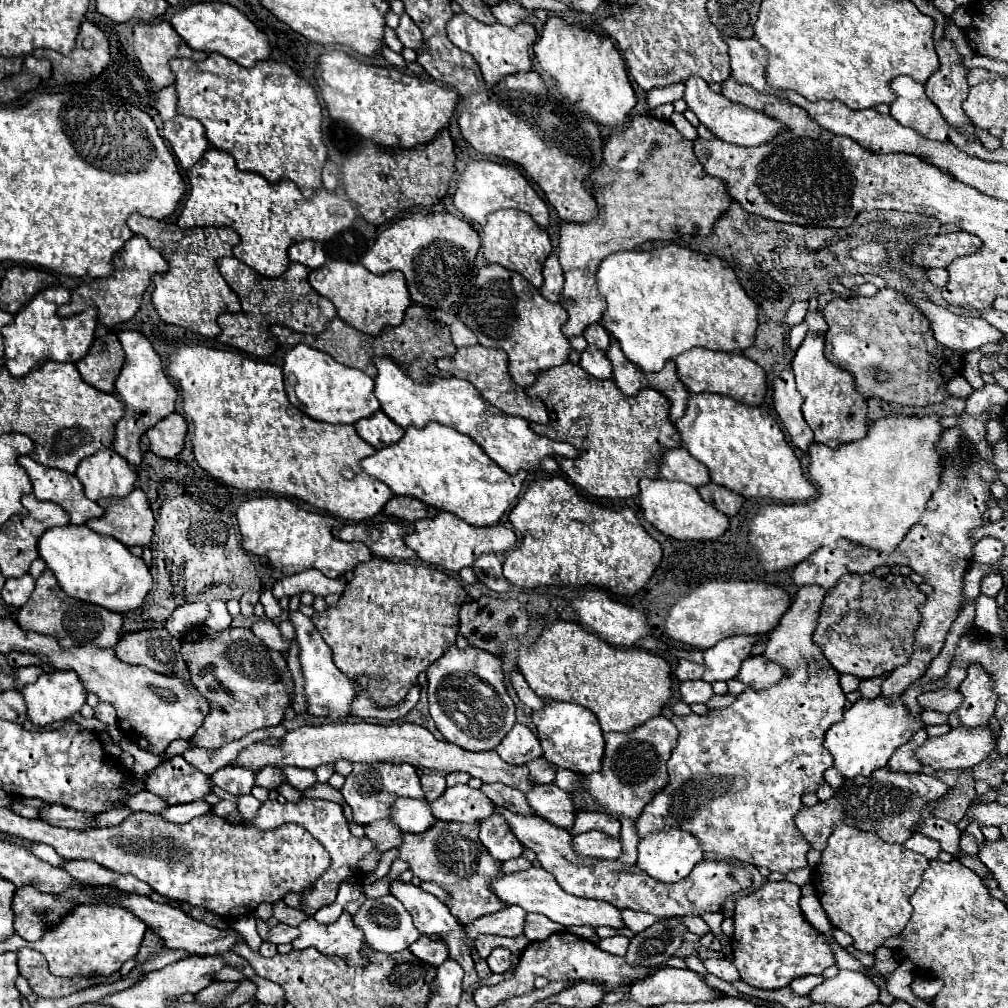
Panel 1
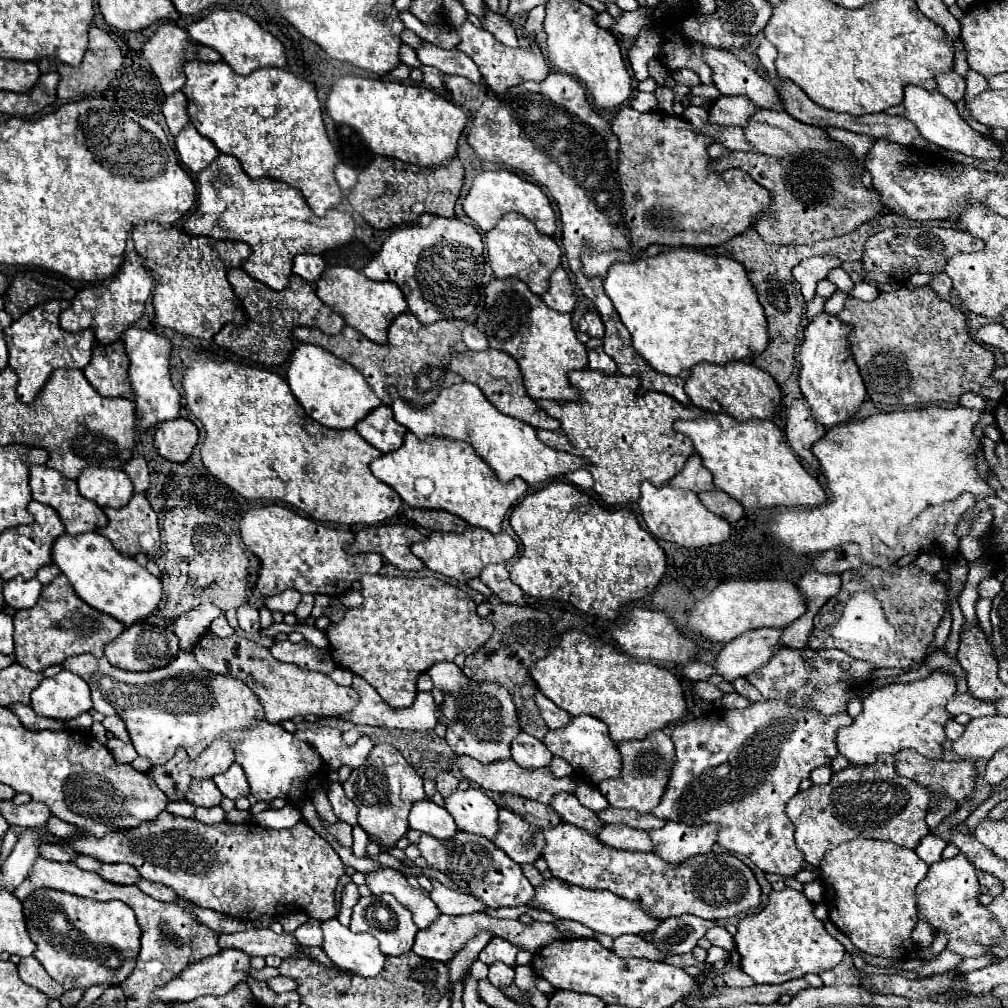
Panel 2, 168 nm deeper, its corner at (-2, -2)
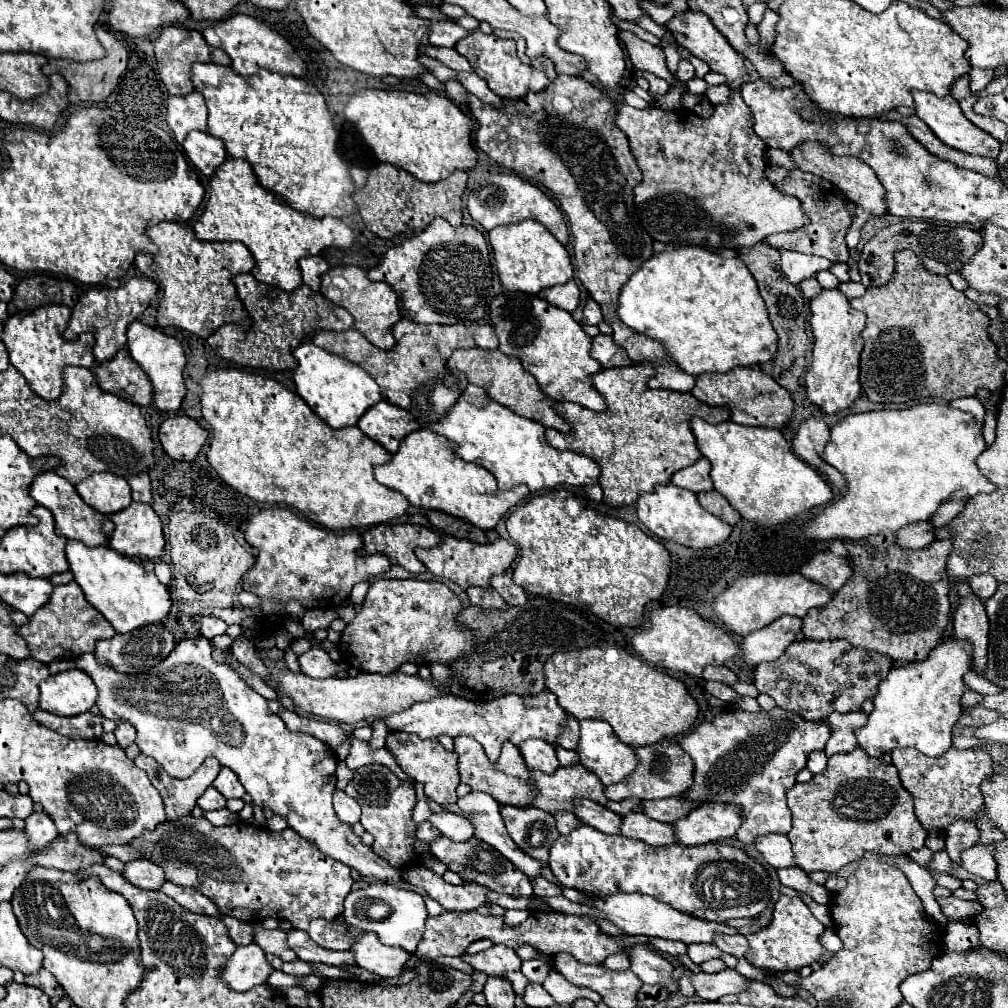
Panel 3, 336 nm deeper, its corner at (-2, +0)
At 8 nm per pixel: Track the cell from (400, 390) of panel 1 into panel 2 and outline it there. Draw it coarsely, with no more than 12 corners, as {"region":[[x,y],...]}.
{"region":[[476,384],[412,408],[388,388],[398,424],[420,440],[472,444],[502,484],[534,486],[588,466],[498,412]]}

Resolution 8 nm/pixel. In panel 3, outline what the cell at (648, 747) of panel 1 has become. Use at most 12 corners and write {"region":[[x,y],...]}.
{"region":[[678,744],[636,748],[630,778],[604,788],[608,800],[662,800],[692,784]]}

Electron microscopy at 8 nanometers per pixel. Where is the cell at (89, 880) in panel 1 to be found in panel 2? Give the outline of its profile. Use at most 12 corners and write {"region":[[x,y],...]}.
{"region":[[104,864],[98,874],[116,884],[142,878],[130,864]]}

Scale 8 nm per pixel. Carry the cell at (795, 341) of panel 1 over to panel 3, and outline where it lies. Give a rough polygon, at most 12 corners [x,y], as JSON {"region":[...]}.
{"region":[[816,278],[804,280],[800,290],[806,298],[814,296],[822,290]]}

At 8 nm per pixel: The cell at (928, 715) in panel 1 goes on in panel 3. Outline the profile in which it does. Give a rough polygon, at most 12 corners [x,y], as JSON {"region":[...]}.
{"region":[[972,706],[960,716],[958,726],[994,722],[1000,714]]}

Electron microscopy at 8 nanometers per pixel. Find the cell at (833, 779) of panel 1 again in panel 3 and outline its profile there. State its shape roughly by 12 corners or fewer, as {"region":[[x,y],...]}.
{"region":[[832,712],[826,756],[858,746],[854,732],[868,720],[862,712]]}

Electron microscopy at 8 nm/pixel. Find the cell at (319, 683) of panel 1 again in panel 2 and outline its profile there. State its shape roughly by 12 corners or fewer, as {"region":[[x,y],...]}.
{"region":[[354,675],[360,704],[344,716],[354,724],[434,730],[452,724],[430,692],[418,691],[408,708],[392,708]]}

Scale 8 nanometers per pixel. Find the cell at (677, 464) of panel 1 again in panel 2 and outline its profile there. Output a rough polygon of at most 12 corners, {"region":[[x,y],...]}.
{"region":[[700,456],[688,458],[670,486],[692,492],[714,490],[712,474]]}

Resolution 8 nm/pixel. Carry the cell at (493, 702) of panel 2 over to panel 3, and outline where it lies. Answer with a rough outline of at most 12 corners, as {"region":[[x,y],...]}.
{"region":[[454,740],[460,780],[500,804],[532,804],[528,768],[506,742],[490,762],[480,742]]}

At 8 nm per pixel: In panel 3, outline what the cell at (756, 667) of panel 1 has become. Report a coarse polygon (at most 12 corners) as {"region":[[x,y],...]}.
{"region":[[800,640],[754,670],[760,694],[806,720],[856,712],[892,660]]}

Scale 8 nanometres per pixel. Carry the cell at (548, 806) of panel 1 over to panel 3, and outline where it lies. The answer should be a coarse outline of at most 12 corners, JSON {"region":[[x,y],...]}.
{"region":[[592,802],[576,804],[572,814],[582,824],[618,834],[622,816]]}

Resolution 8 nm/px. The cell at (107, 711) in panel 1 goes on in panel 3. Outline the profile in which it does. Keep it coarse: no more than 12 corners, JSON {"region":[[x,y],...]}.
{"region":[[118,722],[114,736],[122,748],[134,744],[136,730]]}

